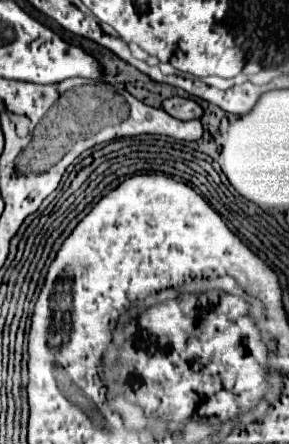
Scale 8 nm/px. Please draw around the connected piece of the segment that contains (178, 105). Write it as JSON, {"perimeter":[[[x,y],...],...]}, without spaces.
{"perimeter":[[[170,97],[162,103],[162,109],[170,113],[176,119],[200,119],[202,117],[202,107],[196,101],[182,99],[182,97]]]}

